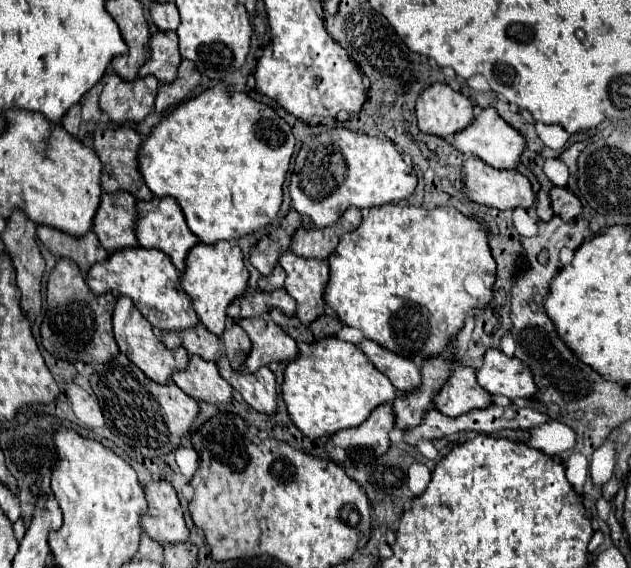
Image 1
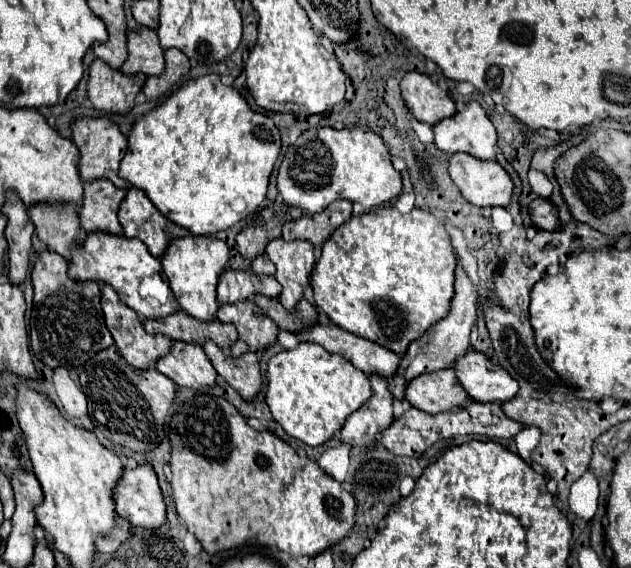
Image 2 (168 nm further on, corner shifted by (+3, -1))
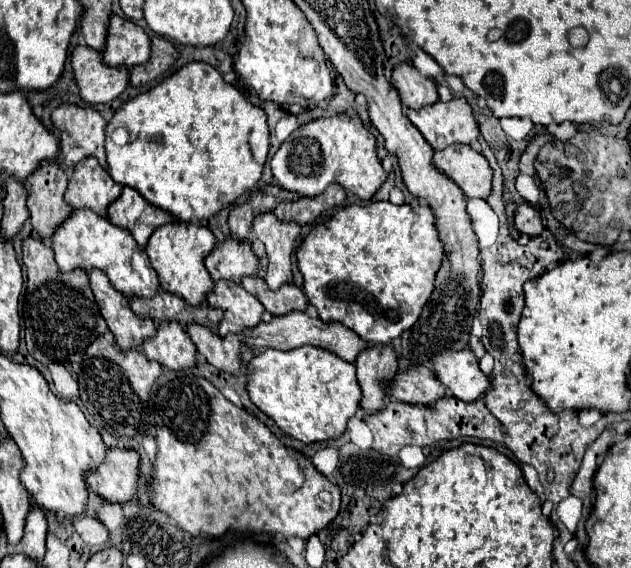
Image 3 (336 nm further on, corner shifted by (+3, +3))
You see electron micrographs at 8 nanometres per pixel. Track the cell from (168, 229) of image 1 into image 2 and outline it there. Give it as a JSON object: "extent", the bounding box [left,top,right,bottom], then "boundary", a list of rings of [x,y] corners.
{"extent":[118,188,174,258],"boundary":[[[130,188],[120,204],[118,220],[126,238],[140,238],[152,256],[162,258],[174,240],[166,228],[166,217],[148,200],[140,188]]]}

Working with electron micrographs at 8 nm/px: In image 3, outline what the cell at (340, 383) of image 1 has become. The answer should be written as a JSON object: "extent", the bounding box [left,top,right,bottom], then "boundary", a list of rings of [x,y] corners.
{"extent":[246,346,362,444],"boundary":[[[300,346],[288,352],[258,352],[246,366],[246,390],[250,400],[272,418],[282,432],[304,444],[338,440],[362,398],[356,366],[316,346]]]}

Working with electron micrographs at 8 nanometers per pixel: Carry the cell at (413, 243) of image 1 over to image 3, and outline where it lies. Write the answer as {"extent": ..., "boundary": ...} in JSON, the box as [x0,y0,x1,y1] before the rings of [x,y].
{"extent":[296,202,444,344],"boundary":[[[366,202],[338,208],[328,220],[316,224],[296,248],[296,264],[304,276],[304,294],[318,310],[320,320],[340,322],[368,344],[390,344],[416,322],[434,290],[434,276],[442,258],[444,248],[438,240],[434,214],[422,202],[402,206]]]}

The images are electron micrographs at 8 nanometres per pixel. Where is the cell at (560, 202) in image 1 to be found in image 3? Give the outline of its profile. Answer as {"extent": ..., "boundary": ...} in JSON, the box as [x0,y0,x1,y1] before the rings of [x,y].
{"extent":[514,204,544,236],"boundary":[[[520,204],[514,212],[514,226],[520,234],[526,234],[526,236],[540,236],[544,226],[542,226],[542,220],[540,220],[540,212],[532,206],[532,204]]]}

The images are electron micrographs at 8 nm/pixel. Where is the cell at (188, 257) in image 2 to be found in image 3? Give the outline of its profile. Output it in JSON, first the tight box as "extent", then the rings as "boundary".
{"extent":[144,222,216,306],"boundary":[[[174,222],[156,228],[144,252],[148,254],[150,264],[158,274],[160,286],[166,292],[182,296],[188,304],[198,306],[200,302],[206,300],[206,294],[214,288],[214,280],[204,266],[204,258],[212,252],[214,246],[216,246],[216,238],[208,228],[190,222]]]}

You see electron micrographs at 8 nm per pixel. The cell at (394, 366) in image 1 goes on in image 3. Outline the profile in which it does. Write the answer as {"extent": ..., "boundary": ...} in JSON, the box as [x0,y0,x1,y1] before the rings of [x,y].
{"extent":[240,312,366,362],"boundary":[[[290,312],[284,316],[272,316],[270,322],[260,322],[258,326],[244,330],[244,334],[240,334],[240,342],[252,350],[260,350],[260,348],[294,350],[298,346],[310,344],[310,346],[328,350],[328,352],[344,358],[346,362],[354,362],[356,356],[366,348],[366,342],[360,340],[352,330],[344,328],[342,324],[332,324],[332,322],[328,324],[328,322],[322,322],[320,318],[310,318],[306,312]]]}

